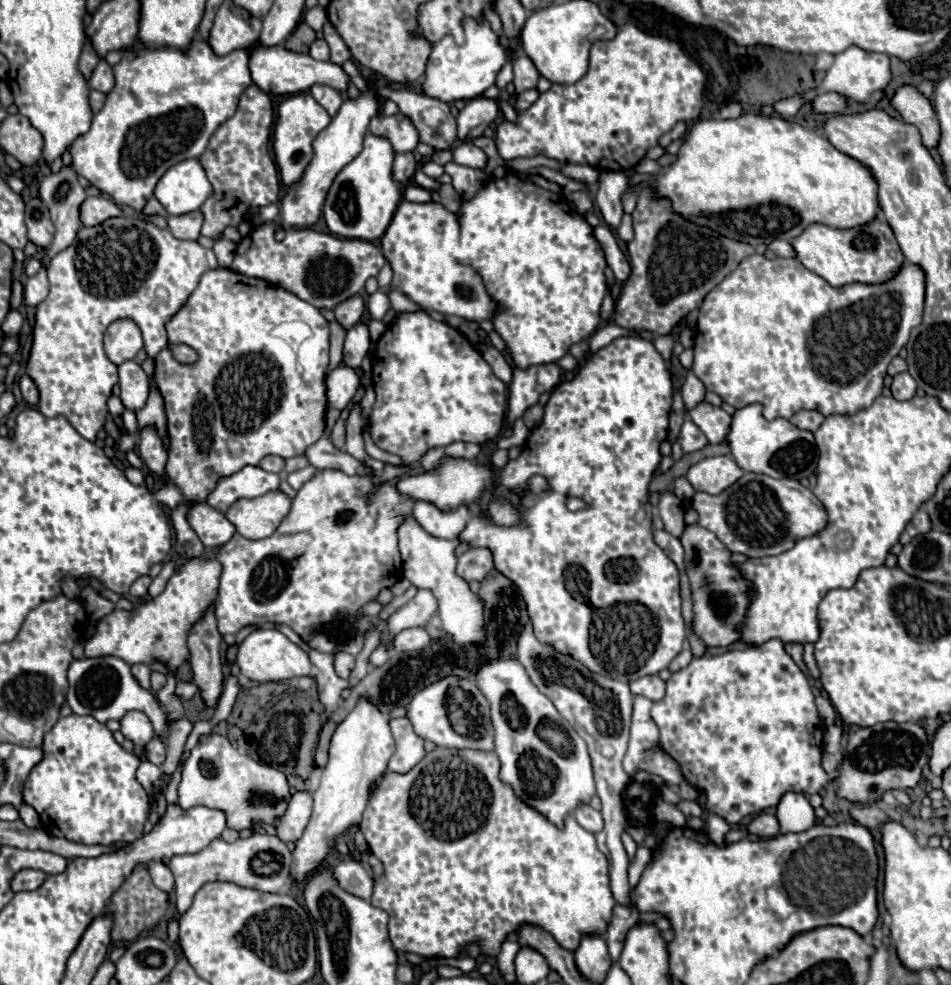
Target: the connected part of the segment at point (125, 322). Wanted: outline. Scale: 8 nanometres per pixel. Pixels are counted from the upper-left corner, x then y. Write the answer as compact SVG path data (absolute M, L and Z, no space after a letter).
M128 318L114 320L104 334L104 348L114 364L132 360L142 348L142 336L136 322Z

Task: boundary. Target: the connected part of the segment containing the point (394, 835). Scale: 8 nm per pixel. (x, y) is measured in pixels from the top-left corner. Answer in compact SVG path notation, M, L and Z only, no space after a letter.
M436 748L434 752L428 752L420 764L416 764L408 774L388 774L374 796L368 800L364 818L360 822L360 830L366 836L366 842L372 850L372 854L384 864L384 876L376 878L374 894L370 904L376 908L382 908L388 916L388 930L390 940L396 950L402 952L414 952L424 958L436 958L446 956L454 958L460 954L462 946L474 942L480 946L480 950L488 956L496 956L500 952L500 944L506 940L506 934L516 932L520 924L536 924L542 926L546 932L554 936L554 940L564 948L574 952L580 946L580 940L584 936L600 936L604 934L604 928L608 928L608 920L612 918L612 908L616 906L616 900L610 890L608 880L608 860L604 860L604 854L596 846L596 838L592 832L584 830L572 816L566 818L564 830L558 830L552 822L548 822L540 812L526 806L516 798L510 786L502 784L498 778L500 762L494 752L480 752L480 750L450 750L450 748Z

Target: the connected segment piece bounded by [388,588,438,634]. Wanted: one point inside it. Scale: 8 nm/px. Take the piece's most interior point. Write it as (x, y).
(419, 610)

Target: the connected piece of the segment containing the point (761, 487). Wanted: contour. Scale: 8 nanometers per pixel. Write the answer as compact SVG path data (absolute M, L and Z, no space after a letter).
M744 474L736 484L718 496L696 492L694 500L690 502L690 506L700 514L700 526L714 532L730 552L740 552L748 558L782 554L798 540L822 532L828 524L828 514L824 512L824 506L818 504L820 500L798 480L776 480L764 474Z

